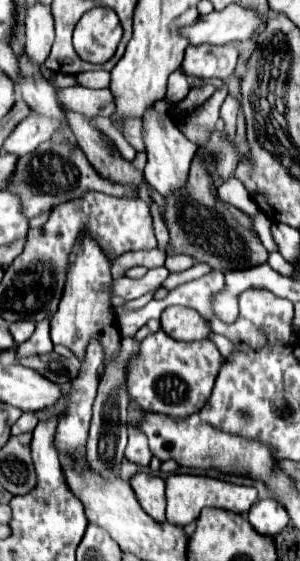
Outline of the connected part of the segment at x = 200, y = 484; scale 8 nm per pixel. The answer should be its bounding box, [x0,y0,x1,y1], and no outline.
[166,474,256,526]

